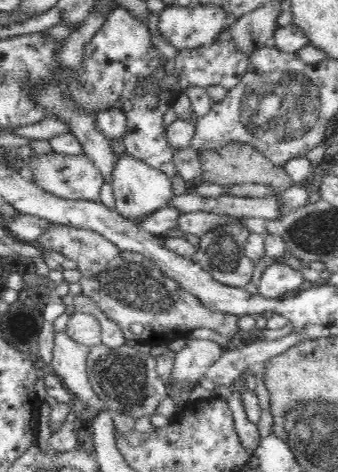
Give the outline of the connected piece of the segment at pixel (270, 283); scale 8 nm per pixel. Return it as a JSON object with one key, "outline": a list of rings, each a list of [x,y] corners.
{"outline":[[[274,262],[264,270],[258,284],[258,293],[269,300],[283,299],[283,294],[299,292],[303,281],[301,271],[293,269],[285,262]]]}

